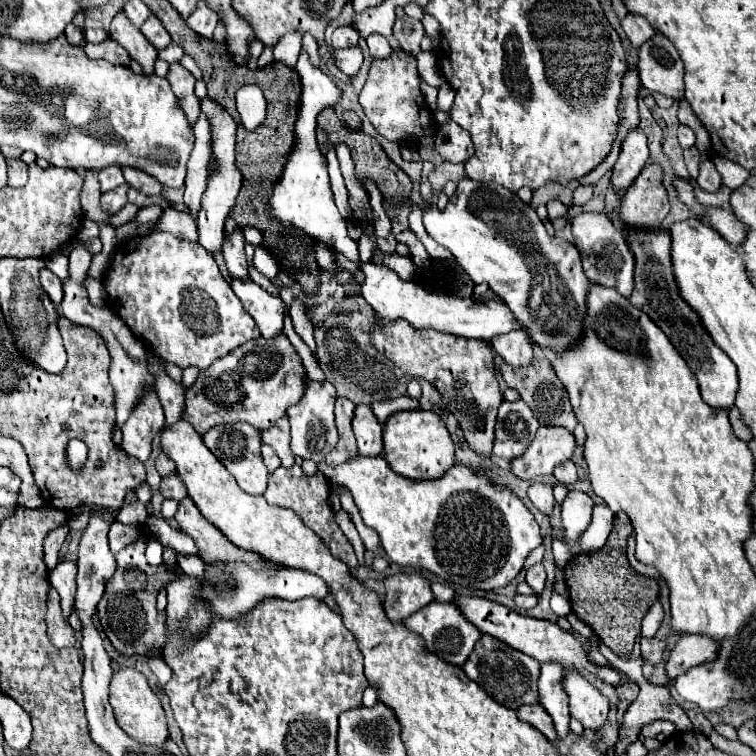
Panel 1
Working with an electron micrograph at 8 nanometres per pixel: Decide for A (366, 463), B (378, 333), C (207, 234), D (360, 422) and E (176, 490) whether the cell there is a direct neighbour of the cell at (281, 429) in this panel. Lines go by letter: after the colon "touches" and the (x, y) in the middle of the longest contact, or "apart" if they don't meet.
A: apart
B: apart
C: apart
D: apart
E: apart

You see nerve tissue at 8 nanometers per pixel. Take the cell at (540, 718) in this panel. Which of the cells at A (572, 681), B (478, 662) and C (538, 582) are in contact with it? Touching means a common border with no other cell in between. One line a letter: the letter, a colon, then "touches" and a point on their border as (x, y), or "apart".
A: apart
B: touches (526, 704)
C: apart

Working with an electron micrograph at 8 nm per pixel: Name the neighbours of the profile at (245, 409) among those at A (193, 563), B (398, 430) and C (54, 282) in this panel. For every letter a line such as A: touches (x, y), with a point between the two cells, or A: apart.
A: apart
B: apart
C: apart

